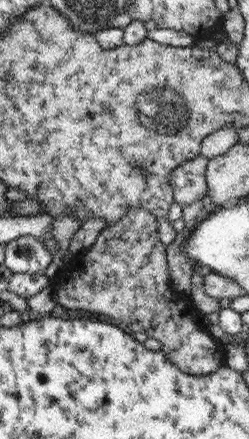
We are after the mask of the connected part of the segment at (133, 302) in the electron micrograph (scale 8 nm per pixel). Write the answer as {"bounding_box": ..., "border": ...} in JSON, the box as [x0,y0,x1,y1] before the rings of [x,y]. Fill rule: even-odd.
{"bounding_box":[56,209,224,375],"border":[[[130,209],[126,217],[103,228],[95,243],[77,254],[79,264],[71,267],[57,279],[56,301],[67,309],[79,309],[87,317],[99,317],[99,321],[117,321],[119,329],[131,329],[135,337],[147,337],[160,343],[160,352],[167,356],[179,370],[189,375],[215,372],[224,364],[223,345],[204,329],[200,321],[202,313],[194,307],[188,295],[179,294],[168,284],[166,245],[158,236],[158,220],[146,209]]]}

